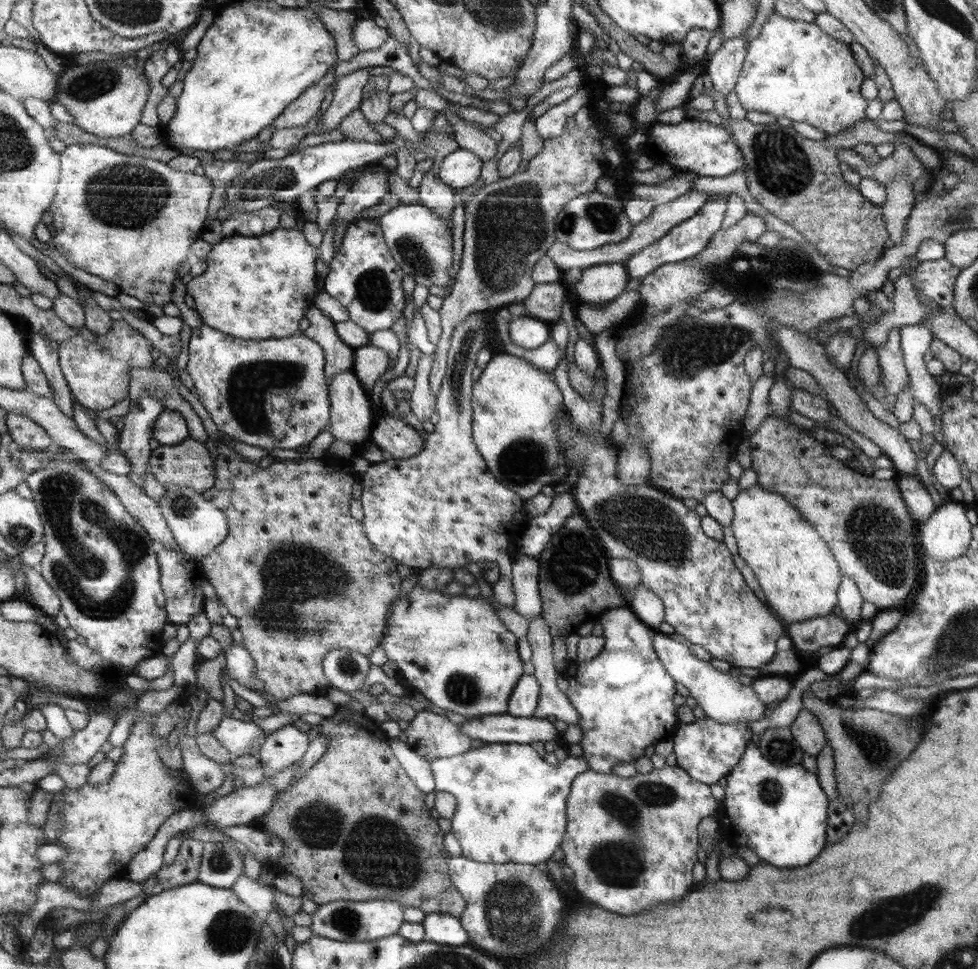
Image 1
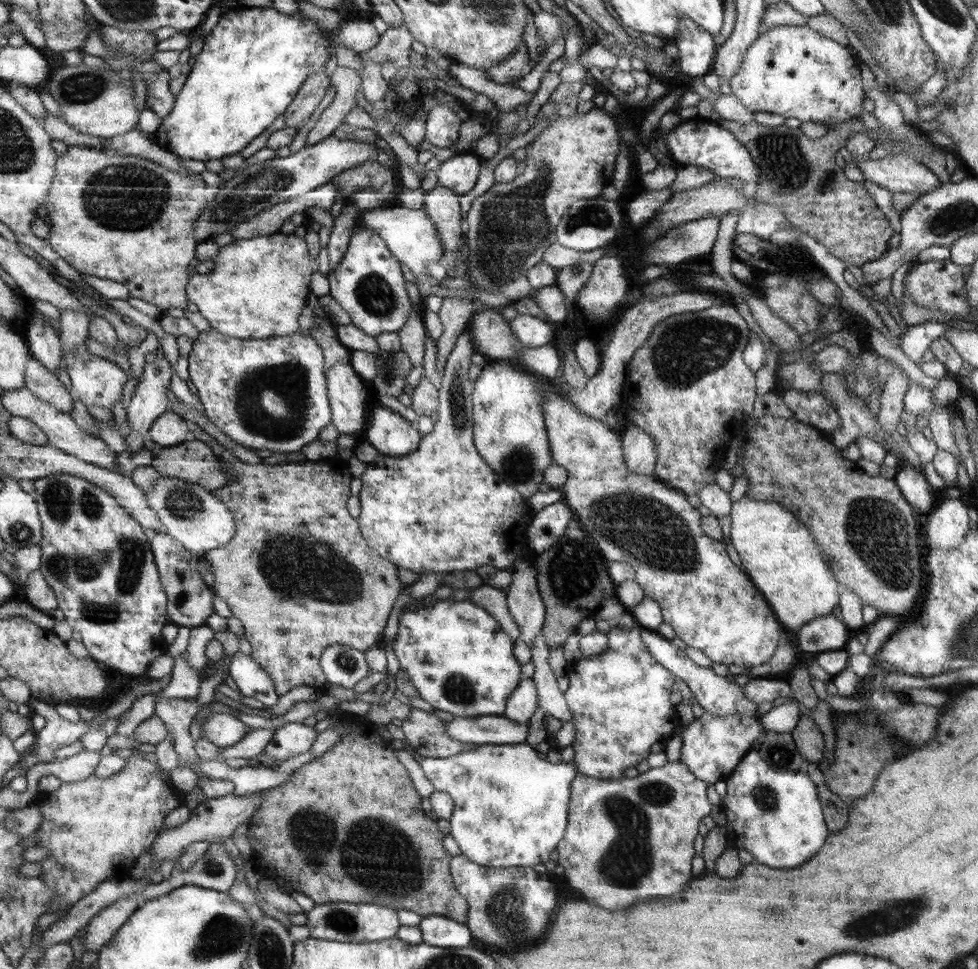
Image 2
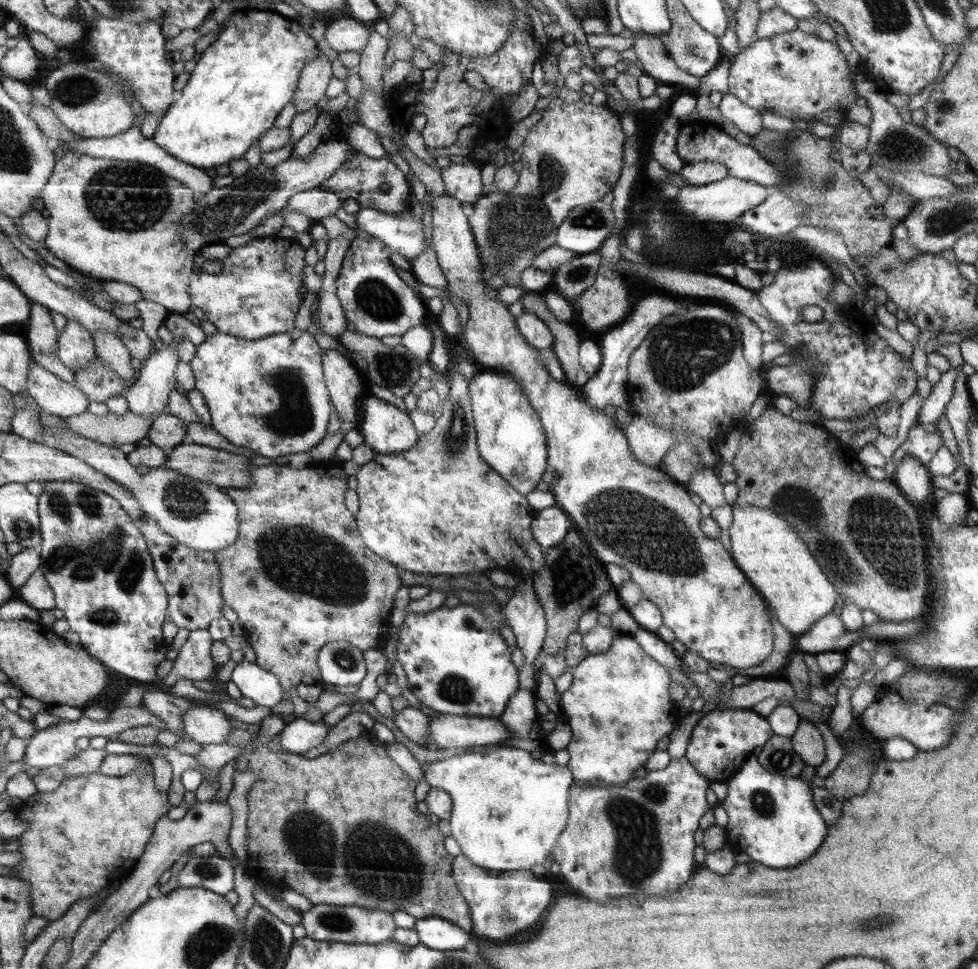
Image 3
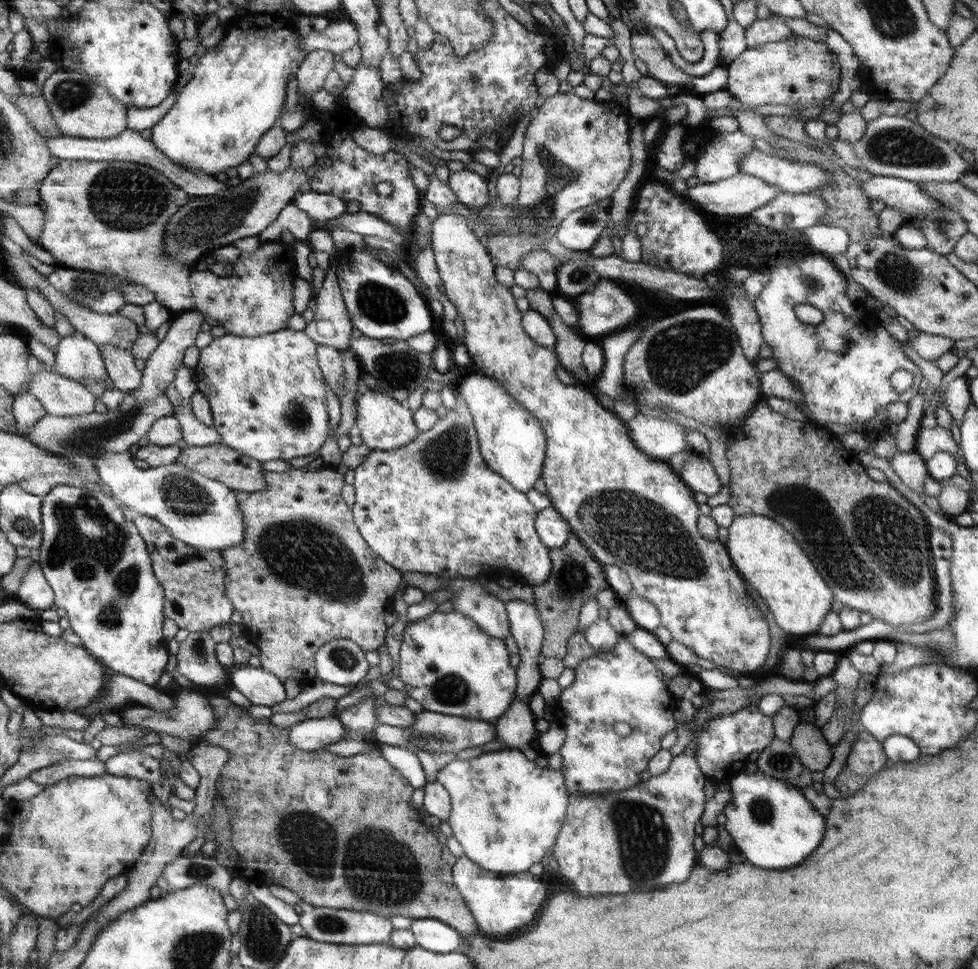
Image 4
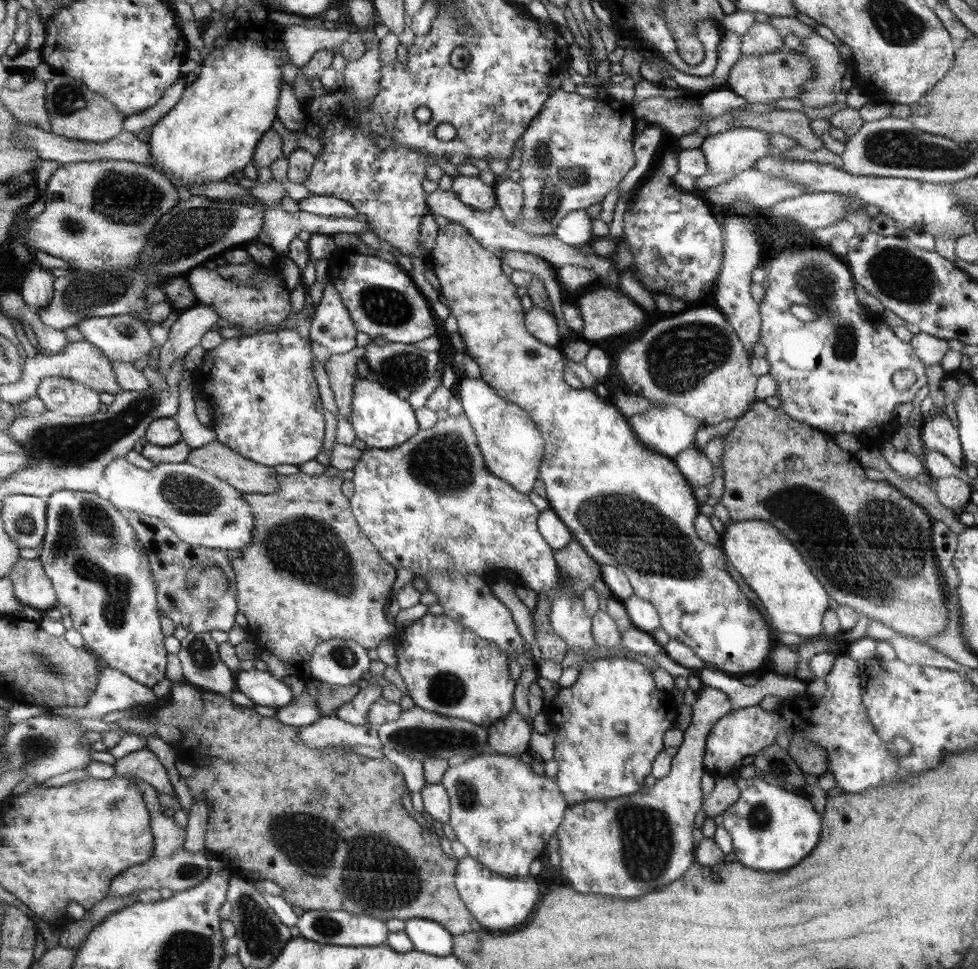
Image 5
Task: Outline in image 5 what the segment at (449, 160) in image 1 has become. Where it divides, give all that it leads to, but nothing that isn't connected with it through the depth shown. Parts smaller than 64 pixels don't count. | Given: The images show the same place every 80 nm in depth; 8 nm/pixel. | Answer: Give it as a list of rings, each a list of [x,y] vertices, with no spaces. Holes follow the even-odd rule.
[[[458,175],[452,179],[452,192],[455,192],[464,204],[481,211],[490,211],[497,206],[495,187],[484,183],[480,177]]]

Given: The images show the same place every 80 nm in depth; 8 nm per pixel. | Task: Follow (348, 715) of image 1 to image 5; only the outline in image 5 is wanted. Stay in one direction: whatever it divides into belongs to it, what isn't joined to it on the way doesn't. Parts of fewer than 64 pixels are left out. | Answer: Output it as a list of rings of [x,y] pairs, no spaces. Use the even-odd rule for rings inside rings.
[[[202,691],[201,697],[203,700],[201,714],[195,720],[187,722],[186,725],[180,725],[182,726],[182,729],[179,730],[182,748],[176,749],[176,754],[179,760],[190,762],[194,767],[194,775],[188,779],[185,778],[187,785],[191,788],[193,802],[195,803],[204,797],[209,800],[205,848],[226,862],[227,866],[234,870],[238,876],[251,882],[259,878],[274,881],[282,888],[282,897],[286,899],[286,902],[289,902],[292,907],[300,906],[305,911],[345,910],[346,912],[379,917],[383,921],[395,918],[405,921],[415,918],[430,919],[442,924],[453,936],[483,930],[483,926],[475,919],[475,915],[467,907],[456,888],[458,860],[450,858],[440,848],[434,830],[430,832],[430,830],[422,828],[402,806],[402,796],[410,790],[406,788],[407,784],[404,784],[403,772],[393,762],[386,758],[368,758],[357,753],[351,753],[346,747],[308,748],[303,743],[301,734],[299,734],[301,730],[298,727],[284,725],[283,721],[276,717],[264,717],[257,713],[254,708],[236,705],[230,697],[222,696],[220,693]]]

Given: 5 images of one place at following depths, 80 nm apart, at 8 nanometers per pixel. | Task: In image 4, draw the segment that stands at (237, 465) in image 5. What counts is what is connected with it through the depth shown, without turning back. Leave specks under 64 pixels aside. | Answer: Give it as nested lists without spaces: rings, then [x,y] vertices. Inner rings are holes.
[[[222,444],[214,446],[186,445],[182,448],[182,454],[178,456],[175,464],[184,466],[184,468],[195,471],[202,476],[210,477],[212,480],[219,481],[234,490],[234,492],[262,492],[262,490],[266,490],[266,484],[268,484],[268,482],[264,481],[264,472],[266,471],[258,460]]]

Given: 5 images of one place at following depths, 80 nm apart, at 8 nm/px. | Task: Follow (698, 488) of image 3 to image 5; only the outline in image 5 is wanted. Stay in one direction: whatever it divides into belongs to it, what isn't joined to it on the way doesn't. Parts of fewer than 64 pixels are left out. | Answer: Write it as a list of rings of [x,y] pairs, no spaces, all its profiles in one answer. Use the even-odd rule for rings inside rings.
[[[693,447],[682,450],[673,460],[692,487],[710,487],[714,480],[714,467],[700,449]]]

